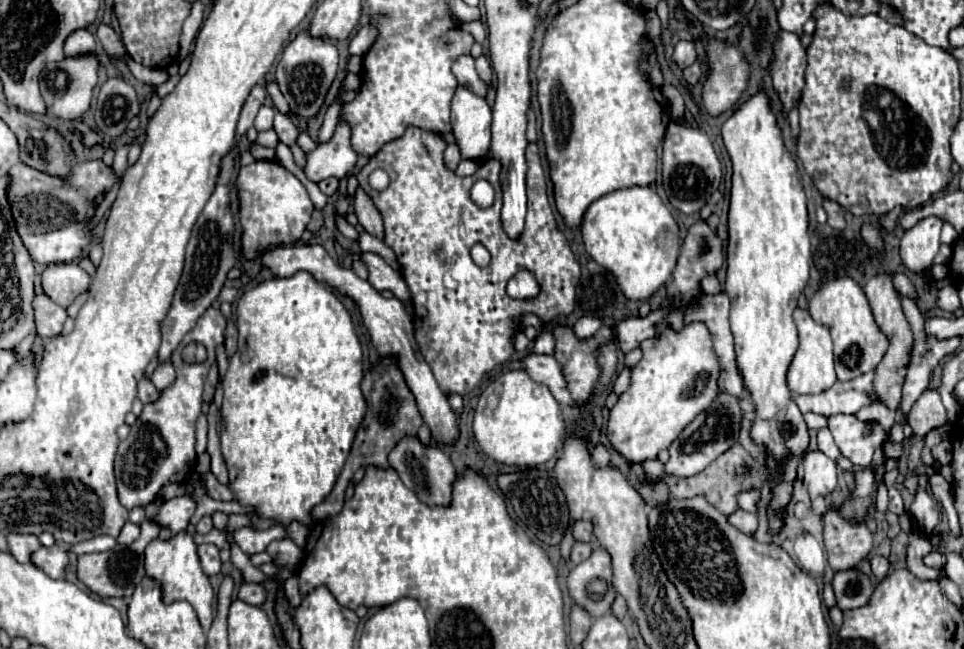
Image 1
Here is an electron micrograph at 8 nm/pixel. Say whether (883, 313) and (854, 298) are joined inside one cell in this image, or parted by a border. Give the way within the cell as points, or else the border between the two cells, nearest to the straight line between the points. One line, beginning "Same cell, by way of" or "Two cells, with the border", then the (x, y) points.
Two cells, with the border (862, 283), (864, 295), (866, 295), (870, 304), (875, 322), (878, 324), (883, 336), (887, 337), (888, 344), (884, 358), (873, 370)

